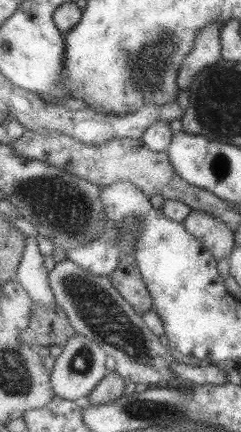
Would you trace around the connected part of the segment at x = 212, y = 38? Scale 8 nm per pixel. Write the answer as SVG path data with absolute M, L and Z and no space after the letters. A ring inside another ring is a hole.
M210 22L204 26L197 37L191 52L180 63L176 85L178 90L186 90L193 77L206 66L215 64L220 58L219 27L225 22Z

